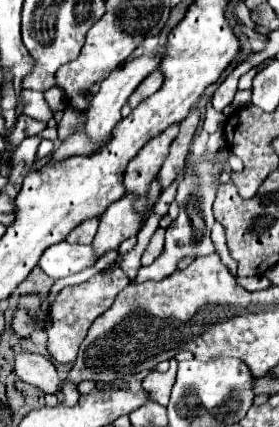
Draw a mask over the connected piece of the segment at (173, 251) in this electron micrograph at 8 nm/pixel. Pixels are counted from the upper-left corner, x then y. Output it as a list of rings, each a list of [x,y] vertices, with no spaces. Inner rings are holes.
[[[190,157],[188,159],[190,167],[186,171],[186,177],[180,181],[178,185],[178,195],[176,201],[180,205],[180,215],[172,221],[172,225],[166,229],[166,243],[164,249],[160,253],[160,257],[148,265],[148,267],[140,267],[136,281],[162,281],[164,277],[172,275],[174,271],[178,271],[178,261],[184,257],[204,257],[210,253],[216,253],[214,243],[210,239],[210,225],[214,223],[214,215],[212,215],[212,201],[216,195],[216,187],[218,187],[218,173],[222,169],[220,163],[216,163],[214,159],[206,159],[206,157]]]

